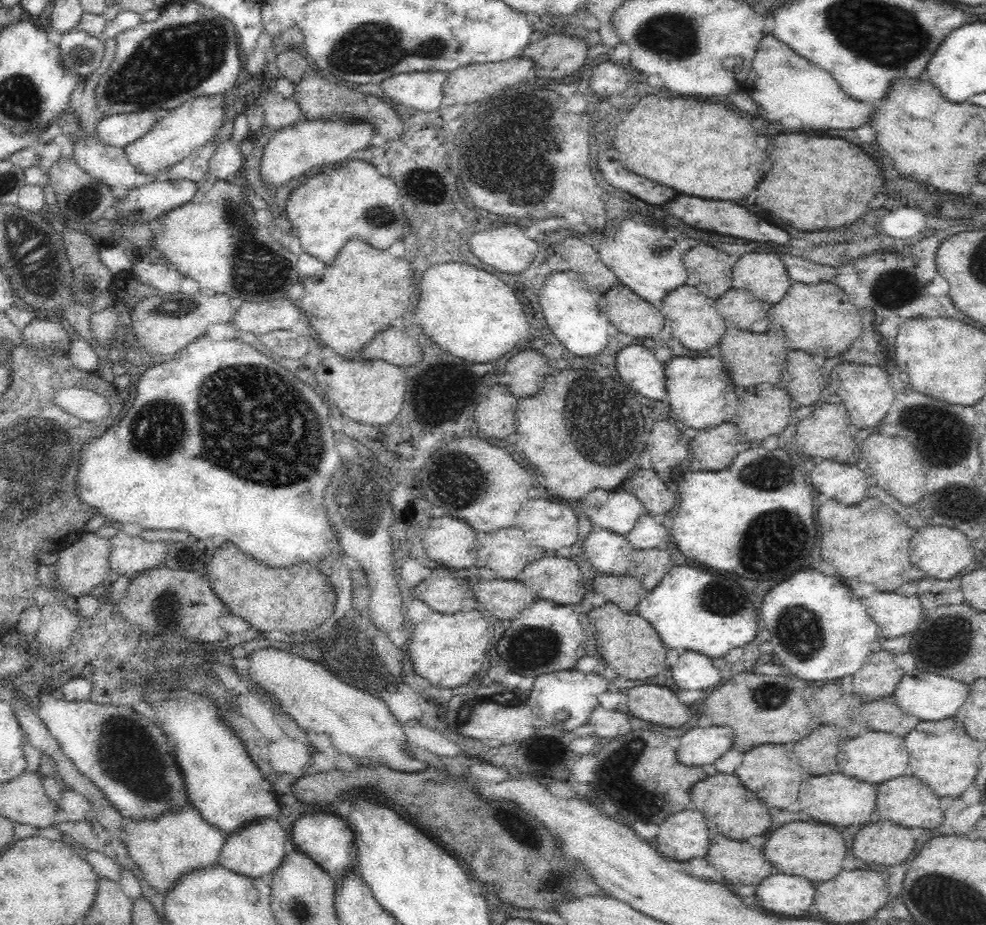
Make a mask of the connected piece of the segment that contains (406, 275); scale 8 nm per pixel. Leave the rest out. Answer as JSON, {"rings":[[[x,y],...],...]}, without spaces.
{"rings":[[[352,238],[344,244],[336,260],[326,266],[326,270],[316,272],[312,278],[303,278],[303,298],[296,302],[303,309],[309,320],[309,326],[318,333],[318,336],[328,348],[332,348],[337,355],[348,360],[353,360],[352,352],[360,353],[382,330],[390,328],[394,318],[400,318],[402,314],[409,314],[412,309],[410,296],[414,294],[412,288],[412,266],[406,260],[396,260],[390,256],[388,250],[376,250],[368,246],[360,238]]]}

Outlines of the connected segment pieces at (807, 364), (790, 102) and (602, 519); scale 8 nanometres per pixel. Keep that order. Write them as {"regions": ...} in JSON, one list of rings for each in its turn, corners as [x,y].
{"regions":[[[[788,350],[788,360],[782,370],[781,386],[791,396],[797,405],[810,406],[821,395],[821,390],[827,384],[817,371],[817,366],[812,360],[812,354],[802,350]]],[[[772,33],[760,41],[745,90],[757,102],[762,118],[780,120],[782,116],[794,116],[804,128],[814,130],[855,130],[862,124],[869,125],[873,110],[879,107],[877,104],[853,100],[826,69],[806,60],[787,44],[778,41]]],[[[622,488],[594,490],[583,499],[582,514],[588,517],[590,528],[610,530],[626,536],[646,513],[636,495]]]]}

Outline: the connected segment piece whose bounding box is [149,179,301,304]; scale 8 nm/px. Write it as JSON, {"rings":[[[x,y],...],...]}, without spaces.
{"rings":[[[237,179],[232,183],[225,180],[217,180],[214,182],[212,188],[204,193],[204,198],[201,202],[188,202],[183,204],[182,206],[178,206],[174,210],[168,210],[168,212],[164,212],[160,217],[165,215],[165,221],[163,222],[163,231],[159,235],[153,235],[152,241],[150,242],[149,248],[150,250],[156,250],[160,252],[160,257],[168,259],[171,263],[171,267],[175,268],[180,274],[184,277],[189,277],[194,279],[198,284],[199,288],[202,292],[205,293],[215,293],[215,294],[226,294],[230,297],[234,298],[242,298],[242,300],[246,302],[258,302],[262,304],[262,302],[270,302],[274,300],[283,299],[287,295],[288,289],[296,283],[301,278],[298,278],[298,256],[296,254],[290,254],[290,251],[286,247],[283,247],[280,243],[280,238],[276,236],[276,234],[272,233],[272,230],[268,226],[259,225],[254,220],[254,208],[248,203],[246,196],[242,193],[242,185],[244,183]]]}

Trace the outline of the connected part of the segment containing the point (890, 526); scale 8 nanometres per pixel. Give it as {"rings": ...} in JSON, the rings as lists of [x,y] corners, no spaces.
{"rings":[[[863,498],[856,506],[842,506],[836,500],[828,500],[818,510],[818,526],[822,532],[822,558],[830,562],[840,576],[856,576],[862,582],[872,582],[880,592],[895,592],[906,582],[902,574],[912,568],[908,558],[908,542],[912,534],[908,534],[908,524],[878,498]]]}

